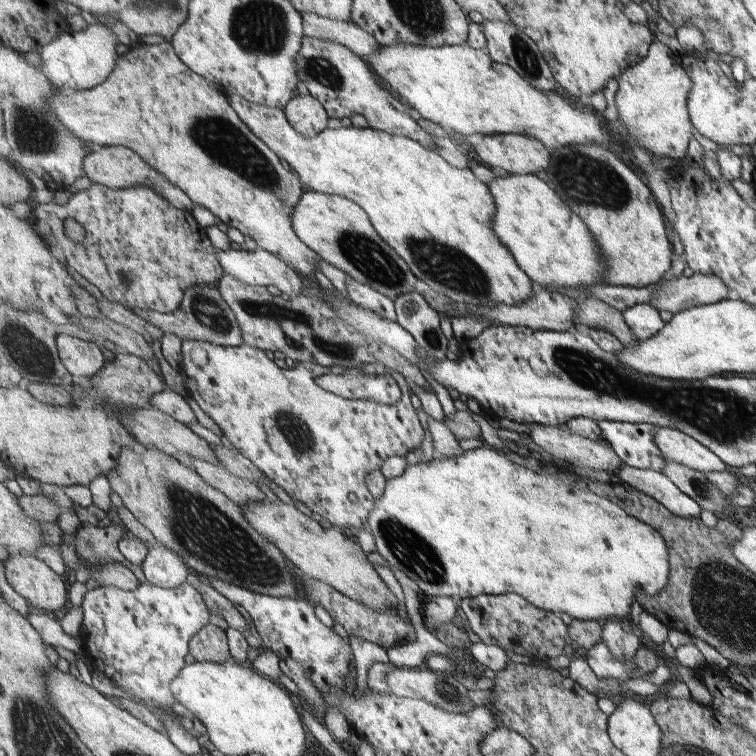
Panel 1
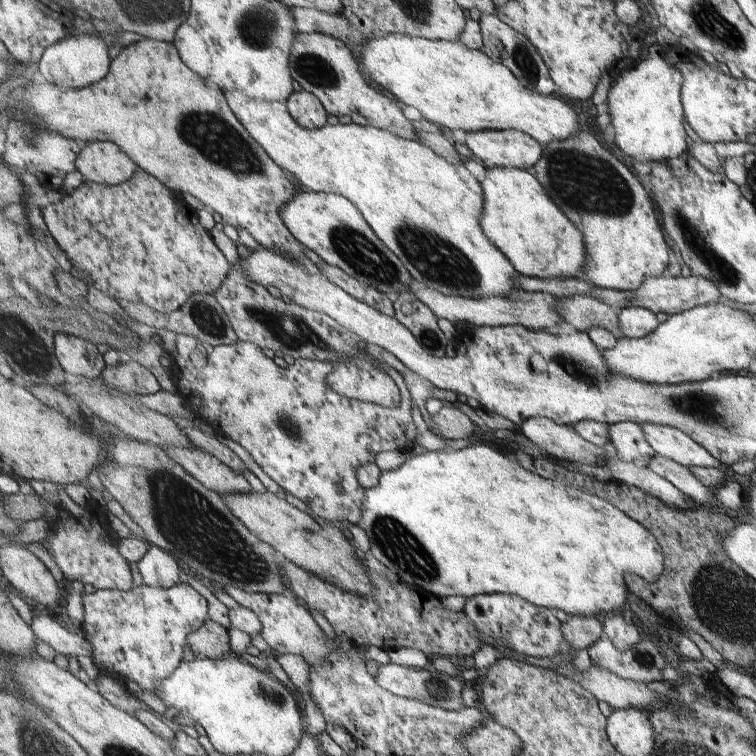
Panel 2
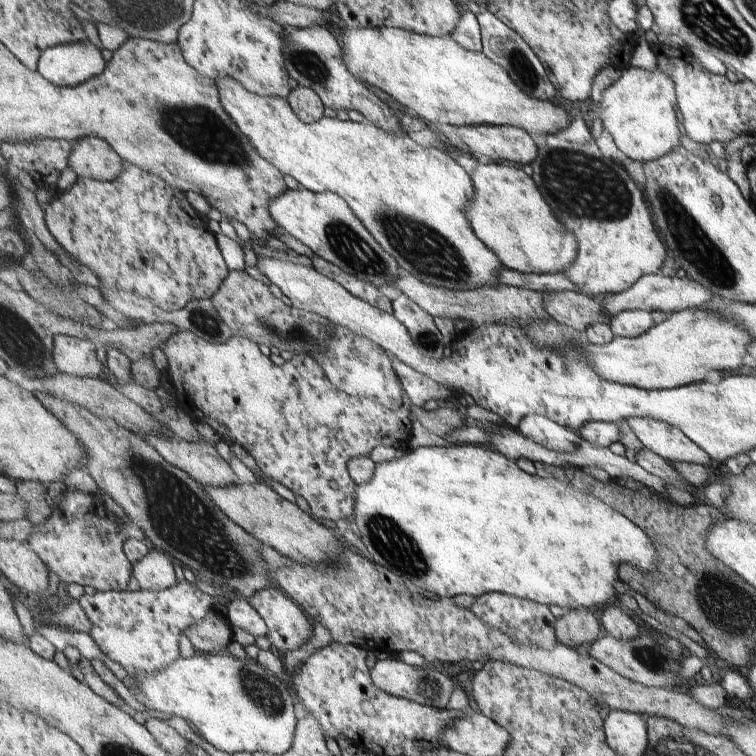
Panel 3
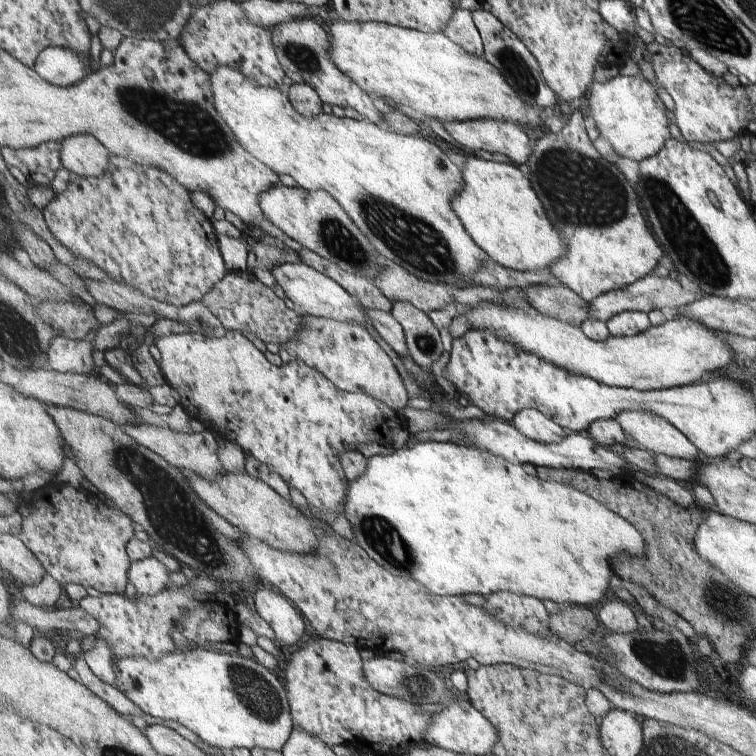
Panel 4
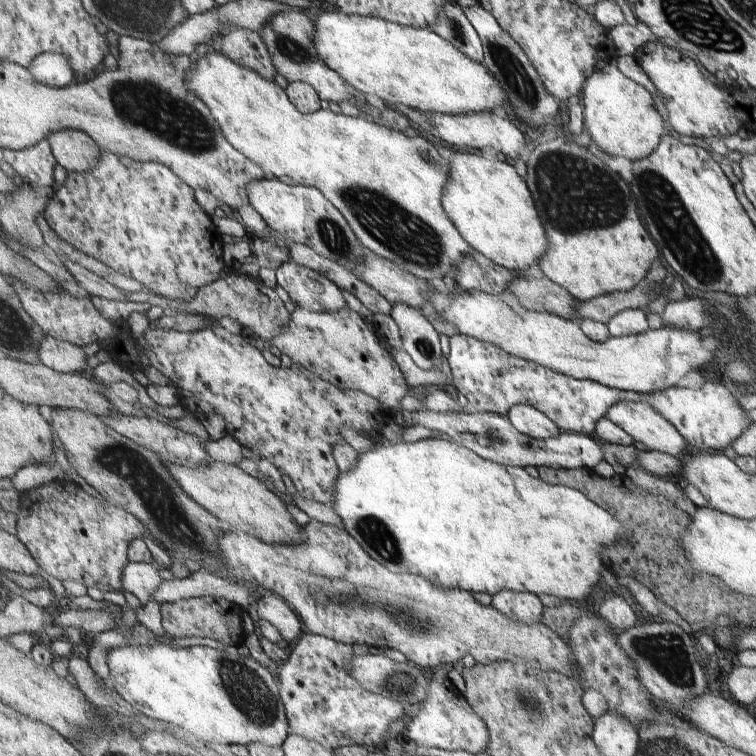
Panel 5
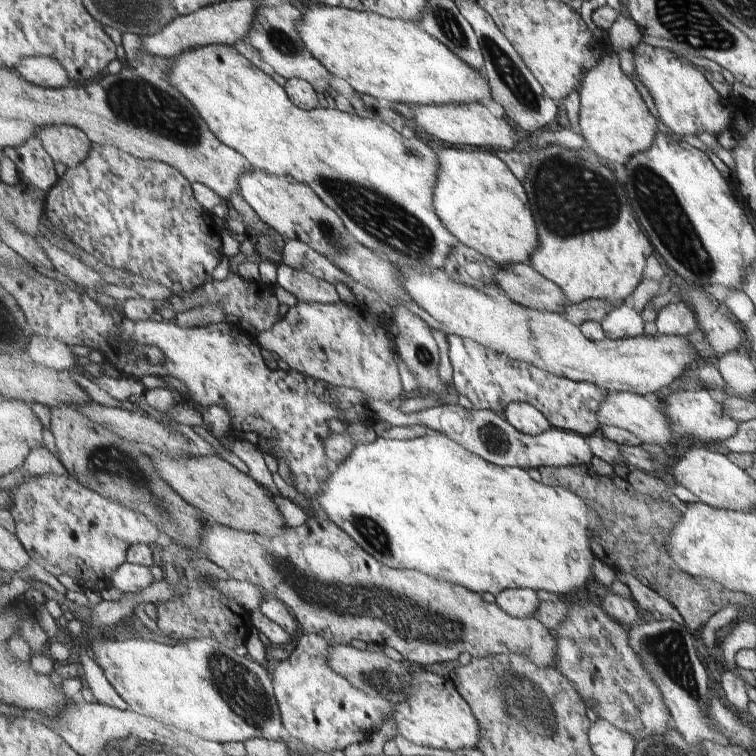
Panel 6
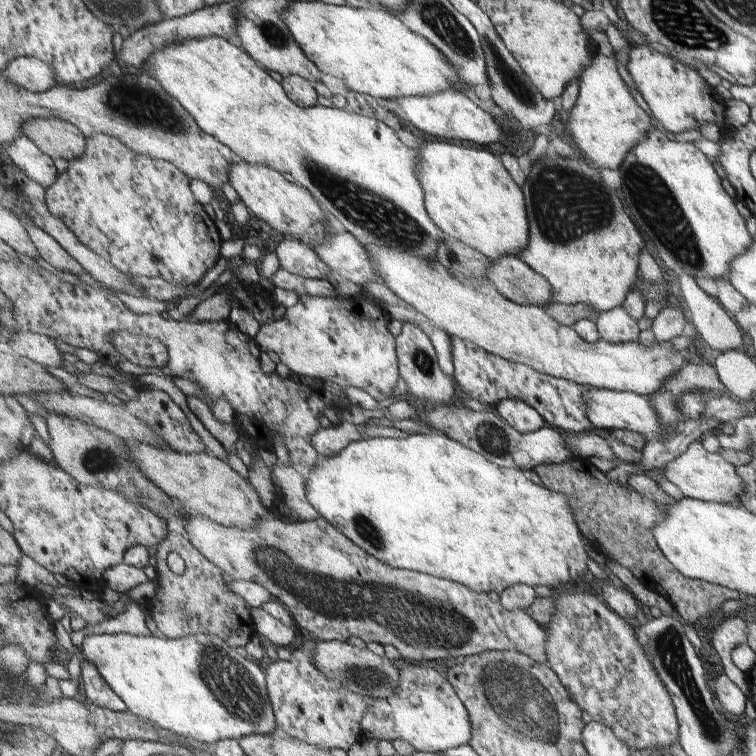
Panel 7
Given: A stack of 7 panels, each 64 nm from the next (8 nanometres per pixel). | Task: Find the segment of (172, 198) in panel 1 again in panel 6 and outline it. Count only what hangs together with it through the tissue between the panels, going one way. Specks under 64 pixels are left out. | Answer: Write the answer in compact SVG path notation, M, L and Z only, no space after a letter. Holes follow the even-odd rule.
M53 125L38 129L35 138L41 139L49 154L67 168L85 162L92 151L92 140L80 128Z

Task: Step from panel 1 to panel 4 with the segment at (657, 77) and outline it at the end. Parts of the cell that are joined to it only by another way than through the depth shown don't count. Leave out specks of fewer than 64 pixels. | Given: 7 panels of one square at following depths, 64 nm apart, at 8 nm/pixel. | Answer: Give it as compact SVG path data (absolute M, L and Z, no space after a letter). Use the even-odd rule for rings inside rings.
M619 72L605 84L594 82L589 92L589 121L594 122L601 137L607 139L621 156L644 161L654 157L676 135L672 114L661 100L657 86L642 75L629 76Z

